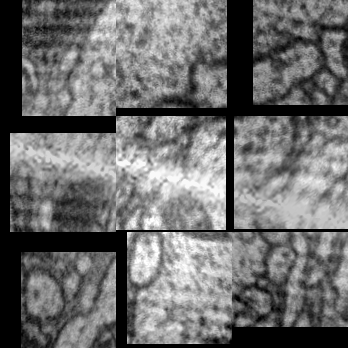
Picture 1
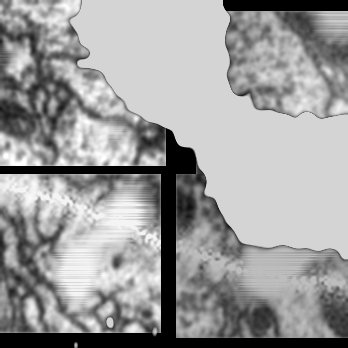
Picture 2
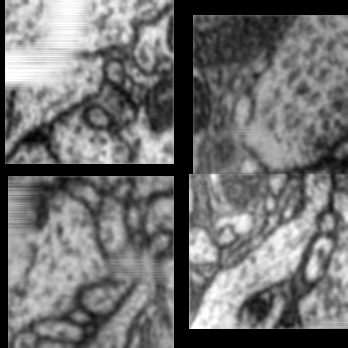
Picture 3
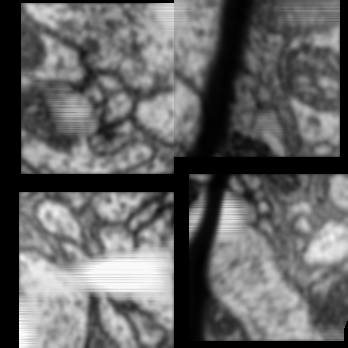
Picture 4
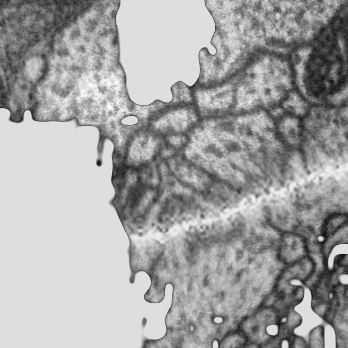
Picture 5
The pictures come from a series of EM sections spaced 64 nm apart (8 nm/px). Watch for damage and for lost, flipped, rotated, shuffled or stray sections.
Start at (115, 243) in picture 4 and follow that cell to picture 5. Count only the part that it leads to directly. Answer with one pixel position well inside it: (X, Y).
(293, 250)

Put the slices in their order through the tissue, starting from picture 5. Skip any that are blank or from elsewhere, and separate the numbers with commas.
5, 1, 2, 3, 4

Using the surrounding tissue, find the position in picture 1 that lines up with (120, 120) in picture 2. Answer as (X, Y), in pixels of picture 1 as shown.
(219, 120)

